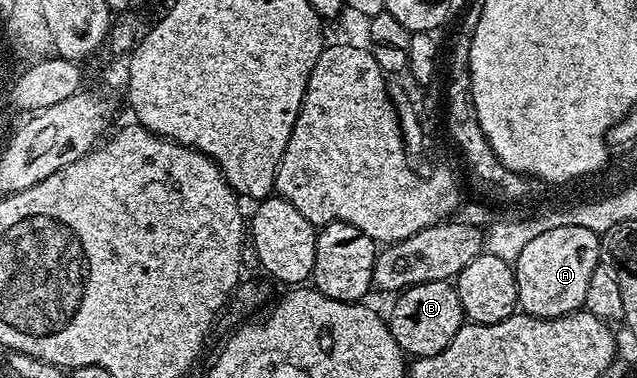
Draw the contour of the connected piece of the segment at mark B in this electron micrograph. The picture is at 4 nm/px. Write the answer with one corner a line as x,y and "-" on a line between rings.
449,280
426,281
425,284
414,284
412,287
399,292
395,299
396,304
393,305
392,312
387,312
386,322
394,341
408,357
425,359
434,353
442,353
442,349
446,349
446,345
450,345
450,341
454,341
454,333
458,333
458,329
463,327
466,322
462,301
458,301
456,288

